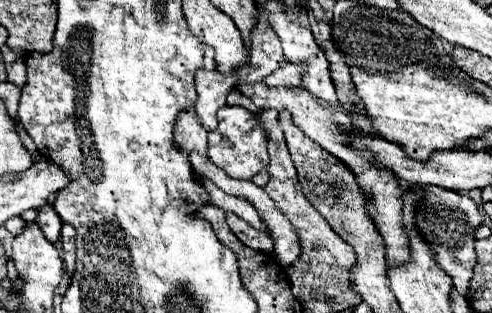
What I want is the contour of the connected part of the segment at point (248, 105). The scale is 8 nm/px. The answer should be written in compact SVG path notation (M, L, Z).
M232 90L232 92L228 94L226 104L228 104L228 106L244 106L244 108L246 108L246 110L250 110L252 114L258 114L258 112L260 112L260 110L256 108L256 104L254 104L254 102L250 102L250 98L248 98L248 96L244 96L240 90Z

